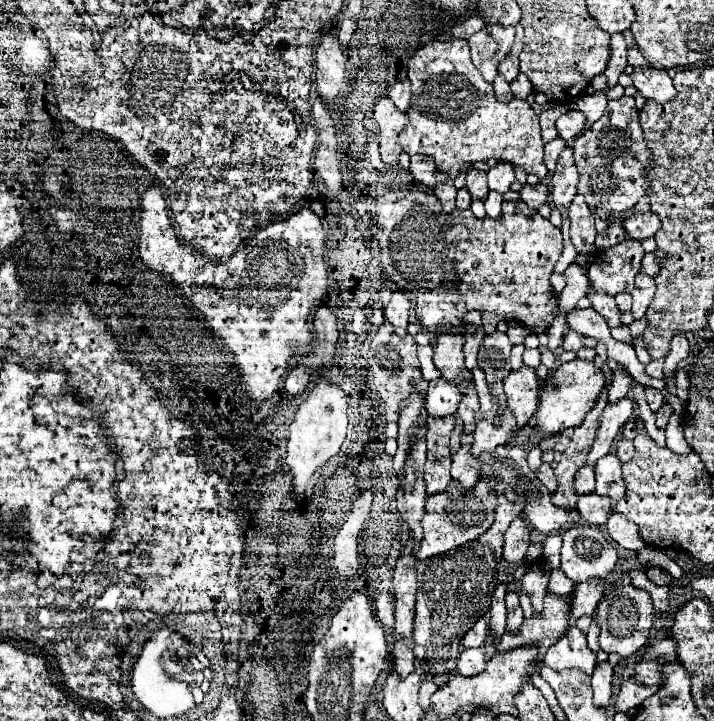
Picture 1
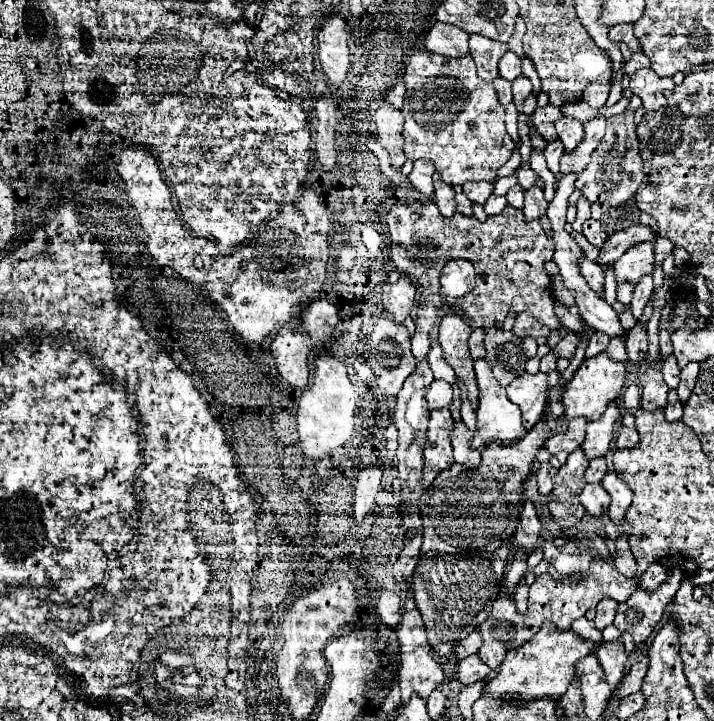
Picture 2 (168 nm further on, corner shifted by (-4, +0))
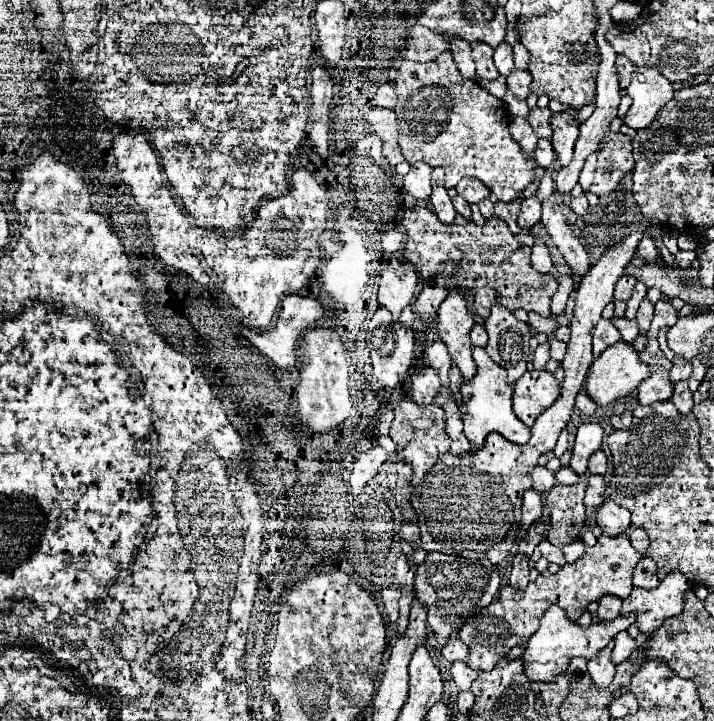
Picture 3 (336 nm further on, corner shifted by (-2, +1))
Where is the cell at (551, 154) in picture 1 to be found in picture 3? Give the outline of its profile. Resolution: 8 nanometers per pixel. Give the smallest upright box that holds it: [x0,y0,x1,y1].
[534,140,554,168]

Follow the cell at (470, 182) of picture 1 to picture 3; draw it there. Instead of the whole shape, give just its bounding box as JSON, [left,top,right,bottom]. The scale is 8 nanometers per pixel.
[456,178,490,204]

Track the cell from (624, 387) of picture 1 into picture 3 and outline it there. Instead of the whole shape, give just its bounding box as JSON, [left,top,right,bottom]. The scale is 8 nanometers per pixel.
[636,298,654,334]

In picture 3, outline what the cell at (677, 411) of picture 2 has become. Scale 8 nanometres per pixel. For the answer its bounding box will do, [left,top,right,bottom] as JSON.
[672,380,692,414]

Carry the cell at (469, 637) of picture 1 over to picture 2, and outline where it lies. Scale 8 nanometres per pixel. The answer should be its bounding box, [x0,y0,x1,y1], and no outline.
[454,629,482,659]

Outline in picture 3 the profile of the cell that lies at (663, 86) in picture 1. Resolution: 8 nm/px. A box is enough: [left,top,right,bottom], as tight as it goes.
[624,66,674,130]

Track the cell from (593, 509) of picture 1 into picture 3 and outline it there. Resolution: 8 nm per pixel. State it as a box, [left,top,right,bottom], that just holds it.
[584,476,604,508]

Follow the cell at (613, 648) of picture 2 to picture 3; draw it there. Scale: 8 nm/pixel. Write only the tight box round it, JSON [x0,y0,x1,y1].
[612,632,638,664]

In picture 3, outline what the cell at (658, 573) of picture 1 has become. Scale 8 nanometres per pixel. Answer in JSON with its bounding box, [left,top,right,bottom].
[632,558,660,588]

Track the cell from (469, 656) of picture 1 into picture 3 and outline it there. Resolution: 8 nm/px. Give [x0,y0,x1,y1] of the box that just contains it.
[450,662,478,690]

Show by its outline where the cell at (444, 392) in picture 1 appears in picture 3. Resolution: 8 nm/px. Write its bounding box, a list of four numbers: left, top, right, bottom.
[410,364,440,404]

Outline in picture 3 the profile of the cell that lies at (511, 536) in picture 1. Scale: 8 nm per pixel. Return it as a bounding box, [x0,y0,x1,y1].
[522,490,542,528]

